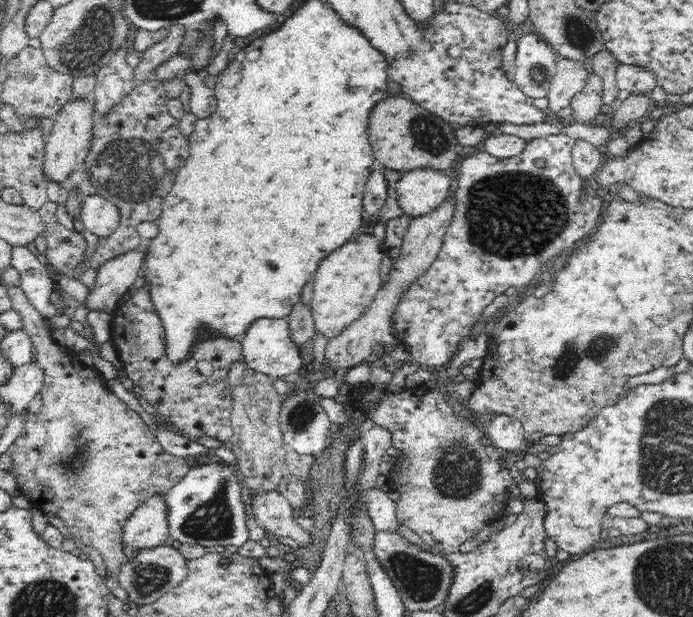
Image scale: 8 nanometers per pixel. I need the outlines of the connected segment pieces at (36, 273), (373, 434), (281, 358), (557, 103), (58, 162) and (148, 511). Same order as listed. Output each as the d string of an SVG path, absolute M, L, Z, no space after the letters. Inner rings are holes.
M26 245L13 246L12 262L21 276L21 288L24 289L31 305L43 317L54 316L59 308L50 300L54 290L53 281L43 267L41 257L34 255Z
M374 424L372 430L365 432L365 446L367 457L364 460L363 488L372 489L377 486L377 478L380 476L379 463L386 450L393 446L392 426Z
M285 317L259 318L250 325L246 334L237 340L242 343L244 362L249 368L273 380L298 372L304 364L300 345L292 338L290 325Z
M558 58L555 76L546 94L548 106L544 113L556 120L556 114L568 107L570 97L581 90L586 84L586 78L588 72L583 68L582 62Z
M72 95L60 106L53 117L52 130L46 135L44 174L48 180L68 183L67 177L77 168L82 167L93 142L93 128L97 119L94 96Z
M152 494L128 517L124 526L127 558L138 548L154 548L172 540L167 494Z

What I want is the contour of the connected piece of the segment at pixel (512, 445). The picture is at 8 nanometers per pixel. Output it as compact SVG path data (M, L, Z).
M508 415L494 416L483 426L483 433L487 442L505 451L518 452L526 442L522 422Z

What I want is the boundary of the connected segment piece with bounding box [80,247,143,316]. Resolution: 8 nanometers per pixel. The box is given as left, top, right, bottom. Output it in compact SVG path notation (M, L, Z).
M142 247L115 257L97 270L94 282L80 306L86 312L105 312L112 316L119 298L135 282L143 257Z

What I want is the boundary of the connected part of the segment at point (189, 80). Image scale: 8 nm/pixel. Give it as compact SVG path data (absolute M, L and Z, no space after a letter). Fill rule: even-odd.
M192 71L184 74L183 80L190 86L190 112L195 114L199 120L206 119L215 112L215 92L213 88L205 85L208 72Z

